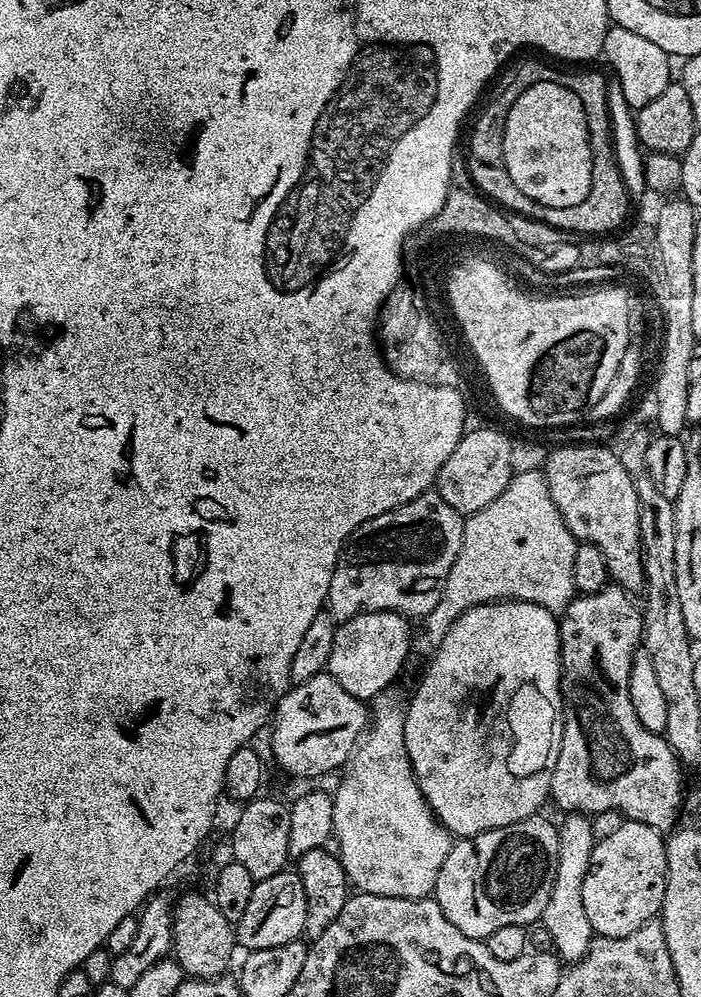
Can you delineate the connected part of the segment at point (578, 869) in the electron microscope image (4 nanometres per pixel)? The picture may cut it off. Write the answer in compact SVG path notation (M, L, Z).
M568 814L563 819L564 821L559 821L558 824L560 829L558 834L558 866L554 874L554 886L550 890L550 898L546 902L542 925L544 924L549 938L552 939L553 946L551 945L551 947L554 949L555 955L561 961L575 962L584 957L586 950L591 946L594 939L590 918L586 918L586 909L582 906L582 882L586 882L586 874L592 865L592 851L596 845L597 838L592 833L592 820L587 815Z

